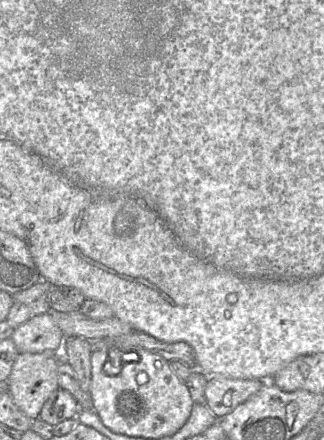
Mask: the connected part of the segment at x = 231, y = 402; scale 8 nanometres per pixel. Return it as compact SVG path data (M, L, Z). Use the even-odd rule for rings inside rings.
M209 377L205 387L205 405L218 418L223 418L247 401L262 387L264 380Z

